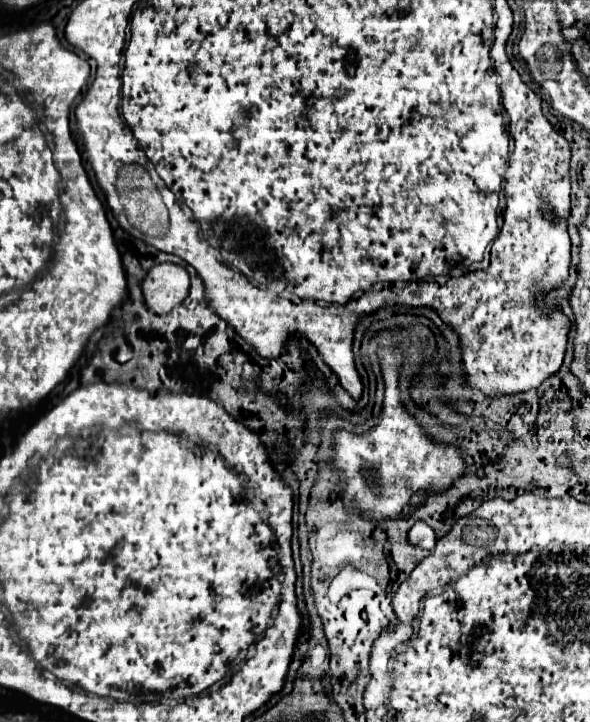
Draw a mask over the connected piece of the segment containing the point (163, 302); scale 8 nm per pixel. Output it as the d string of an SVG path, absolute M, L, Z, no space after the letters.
M160 263L154 265L142 281L142 293L146 305L158 313L170 313L180 305L190 291L190 275L182 265Z

